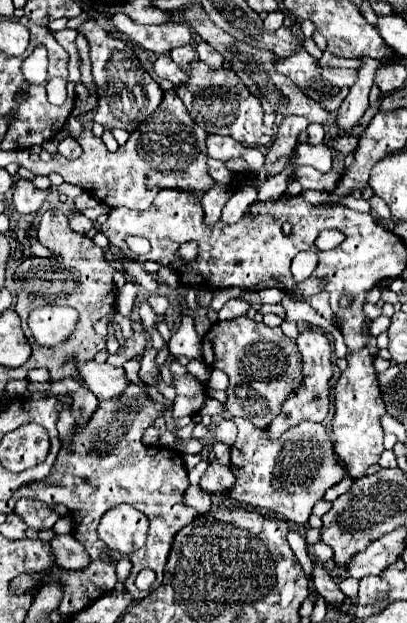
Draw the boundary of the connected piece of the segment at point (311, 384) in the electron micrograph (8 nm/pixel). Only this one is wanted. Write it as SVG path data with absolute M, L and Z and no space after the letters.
M307 328L307 330L301 330L301 334L297 338L297 346L299 346L299 354L303 360L303 382L291 396L287 396L287 400L281 406L281 413L271 422L270 438L281 436L293 424L299 424L301 420L323 422L329 414L329 404L331 404L329 394L331 394L331 376L333 376L329 338L319 328Z

